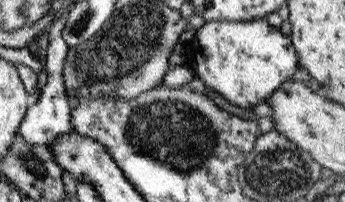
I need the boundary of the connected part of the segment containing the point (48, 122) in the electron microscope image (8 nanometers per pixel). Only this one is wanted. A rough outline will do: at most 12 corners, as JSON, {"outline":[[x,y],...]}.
{"outline":[[49,73],[17,132],[33,145],[74,131],[65,87]]}

